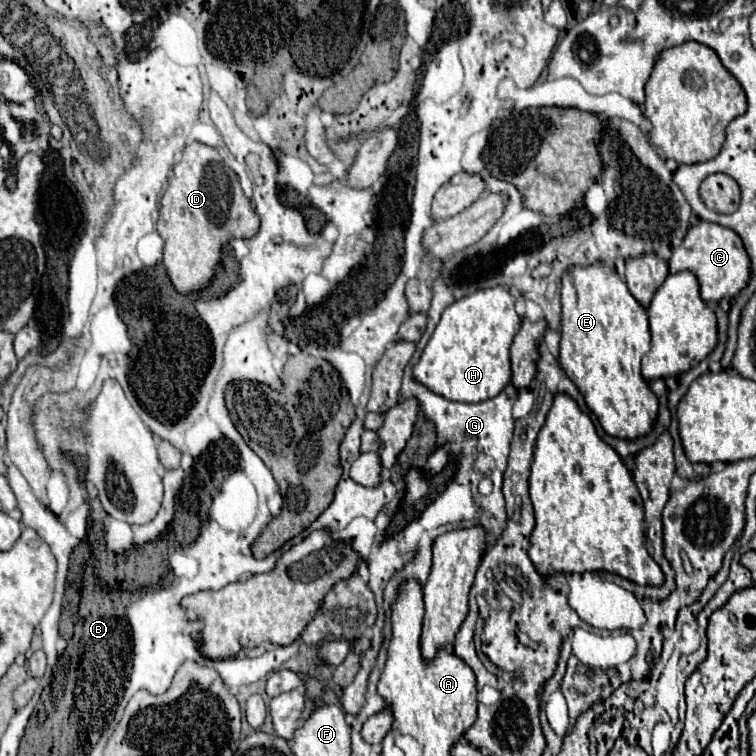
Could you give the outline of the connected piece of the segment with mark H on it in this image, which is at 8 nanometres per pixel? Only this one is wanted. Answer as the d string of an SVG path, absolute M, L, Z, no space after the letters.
M495 286L487 290L477 290L471 296L465 296L445 308L431 340L427 342L419 364L413 368L417 382L425 384L435 394L441 394L457 402L483 402L497 396L511 382L511 364L509 348L515 334L521 330L521 316L515 312L515 296L505 286Z

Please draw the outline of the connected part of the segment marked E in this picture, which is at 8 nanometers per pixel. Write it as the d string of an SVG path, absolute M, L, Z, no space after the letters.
M593 264L585 268L571 268L563 276L561 304L563 304L563 328L561 328L561 348L559 362L565 374L573 380L585 398L587 408L597 416L603 430L621 440L637 440L647 436L659 414L659 402L649 388L649 382L641 376L641 360L651 348L649 320L645 308L629 294L627 284L617 272L611 272L603 264Z

